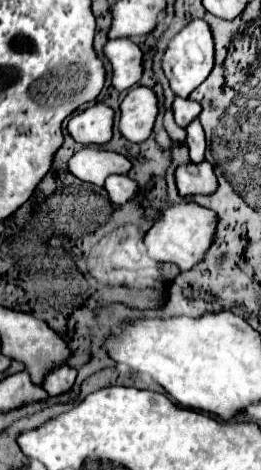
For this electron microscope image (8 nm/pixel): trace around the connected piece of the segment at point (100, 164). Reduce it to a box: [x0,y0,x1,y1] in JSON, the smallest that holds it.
[68,149,132,187]

